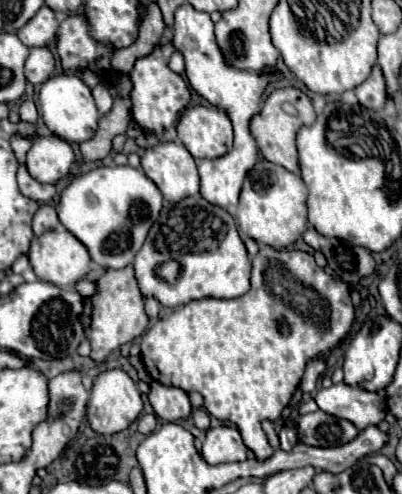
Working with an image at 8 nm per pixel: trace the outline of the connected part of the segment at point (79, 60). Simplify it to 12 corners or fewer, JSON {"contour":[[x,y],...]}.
{"contour":[[84,16],[58,30],[64,72],[76,74],[112,48],[90,38]]}

